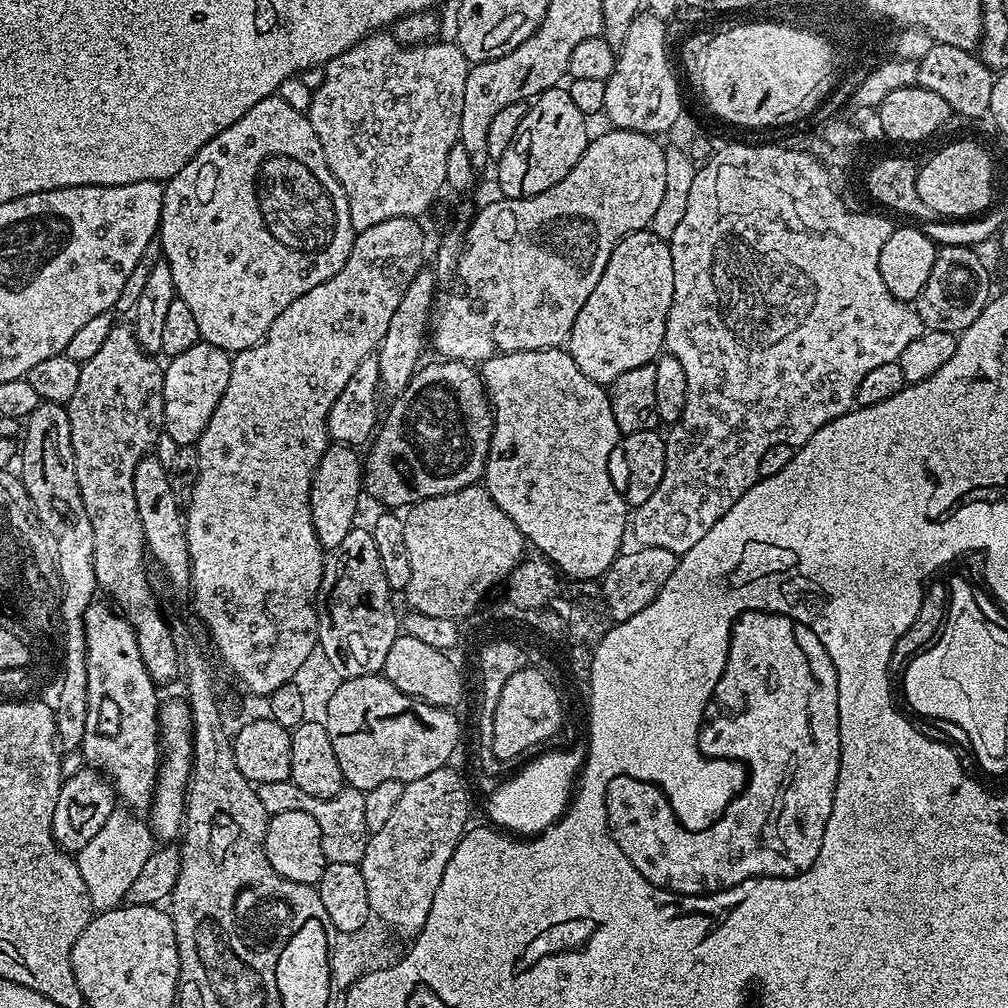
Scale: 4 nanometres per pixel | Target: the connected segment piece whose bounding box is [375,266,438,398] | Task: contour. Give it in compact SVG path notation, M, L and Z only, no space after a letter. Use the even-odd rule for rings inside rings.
M428 266L421 268L418 274L414 274L414 282L406 286L406 294L402 294L402 302L398 302L398 307L390 318L390 327L386 329L386 334L375 353L380 371L380 391L385 397L399 396L416 369L421 367L420 355L424 352L424 344L426 348L426 333L430 328L430 305L433 303L432 295L435 294L436 287L438 281L435 271Z

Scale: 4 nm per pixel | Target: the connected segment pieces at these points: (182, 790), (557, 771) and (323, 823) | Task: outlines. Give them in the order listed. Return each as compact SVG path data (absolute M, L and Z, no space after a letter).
M165 699L160 706L160 766L156 770L156 788L146 812L146 820L153 836L160 842L172 842L181 835L184 826L184 810L188 794L188 779L192 773L192 711L183 699Z
M580 743L566 750L552 750L526 763L514 776L498 785L486 802L493 825L518 836L544 832L567 811L580 769L584 767L587 747Z
M289 778L282 782L266 782L259 785L258 791L262 806L269 817L290 814L290 810L298 810L310 814L314 822L318 822L318 830L322 834L322 850L327 863L359 864L362 854L366 854L366 842L370 833L365 819L365 793L359 792L357 788L345 786L334 798L323 800L298 790L298 786L294 786L294 782Z

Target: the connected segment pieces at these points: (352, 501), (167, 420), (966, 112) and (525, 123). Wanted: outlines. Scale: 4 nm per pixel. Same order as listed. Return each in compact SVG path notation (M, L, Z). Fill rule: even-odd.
M331 443L322 456L311 482L311 518L319 542L328 550L340 545L353 527L358 497L362 493L363 461L355 447Z
M198 343L190 350L171 357L164 368L164 430L163 435L174 438L177 446L196 444L210 422L210 414L218 406L222 394L226 394L226 382L230 382L232 356L218 346Z
M934 43L926 56L916 61L916 84L934 94L939 94L959 116L989 115L990 90L994 90L994 72L987 68L975 51Z
M560 86L548 88L541 92L527 105L522 122L514 134L514 142L506 146L506 154L495 165L496 180L500 183L499 195L506 200L521 200L534 194L542 194L550 190L550 186L558 186L570 170L582 158L586 150L590 133L589 121L574 106L570 94Z

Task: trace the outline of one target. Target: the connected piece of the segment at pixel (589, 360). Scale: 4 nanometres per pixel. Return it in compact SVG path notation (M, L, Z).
M651 230L635 232L610 254L610 262L606 262L606 270L602 270L602 278L598 278L598 286L594 286L590 298L578 310L578 318L574 318L572 332L566 341L567 351L572 353L574 362L595 384L607 386L618 374L626 374L626 370L635 370L638 366L653 363L661 355L666 334L666 318L670 314L670 302L674 298L674 262L670 258L670 243L658 238Z

